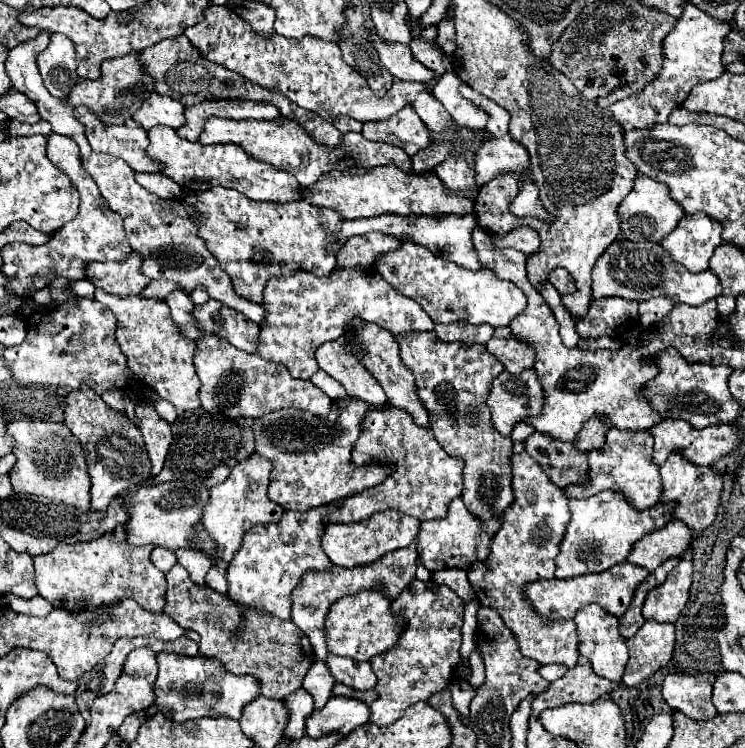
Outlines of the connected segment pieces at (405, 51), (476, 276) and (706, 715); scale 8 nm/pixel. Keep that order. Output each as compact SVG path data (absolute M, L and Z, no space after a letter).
M371 35L371 41L379 51L381 63L387 67L387 71L393 77L397 77L401 81L429 81L429 79L433 79L433 73L423 63L413 59L407 45L401 45L401 43L387 45L377 35Z
M411 241L401 243L401 247L389 255L381 255L381 259L377 259L375 269L401 295L415 299L427 311L427 315L441 325L451 325L459 319L469 319L471 325L489 323L491 327L501 327L509 325L509 321L527 305L525 293L513 283L497 279L487 269L467 271L453 261L439 259L427 247L421 247Z
M715 673L697 675L667 675L663 683L663 699L669 707L679 709L695 721L717 717L717 709L711 703Z

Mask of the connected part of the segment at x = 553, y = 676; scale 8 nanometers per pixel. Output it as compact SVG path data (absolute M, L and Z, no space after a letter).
M543 665L541 667L541 677L547 679L547 681L557 681L565 675L567 667L561 667L561 665Z

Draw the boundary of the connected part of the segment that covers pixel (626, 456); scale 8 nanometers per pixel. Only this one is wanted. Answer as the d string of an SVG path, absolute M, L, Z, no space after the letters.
M611 429L607 433L607 443L601 451L589 453L589 471L585 483L571 483L565 487L567 499L585 499L591 495L597 495L605 489L617 491L625 495L625 501L633 505L633 509L643 511L649 507L655 507L661 495L661 477L659 477L659 465L653 463L653 439L647 431L621 431Z

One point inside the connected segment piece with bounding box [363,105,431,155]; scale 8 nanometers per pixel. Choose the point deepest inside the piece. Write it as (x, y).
(406, 130)

